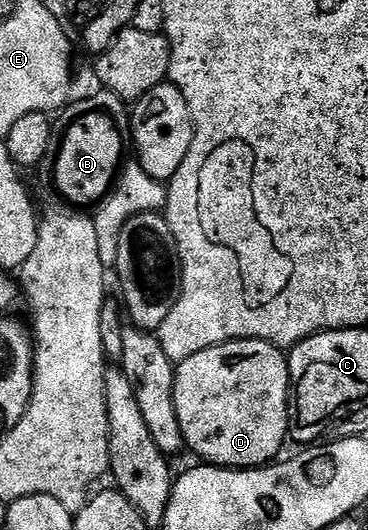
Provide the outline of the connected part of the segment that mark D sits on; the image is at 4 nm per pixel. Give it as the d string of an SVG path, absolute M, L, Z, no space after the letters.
M228 340L225 344L215 344L206 350L198 350L190 354L190 358L179 361L175 365L174 374L174 410L178 412L178 426L182 426L182 438L187 451L201 456L203 463L218 468L258 468L267 466L281 455L280 447L284 440L289 439L288 434L288 397L290 385L288 383L288 357L274 344L267 344L264 340Z

